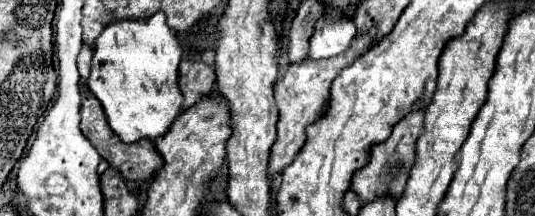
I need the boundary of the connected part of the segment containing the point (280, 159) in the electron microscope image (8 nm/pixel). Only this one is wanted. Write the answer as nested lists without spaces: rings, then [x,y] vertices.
[[[372,29],[366,35],[354,37],[350,49],[344,55],[332,57],[332,59],[320,59],[320,61],[312,61],[312,59],[304,59],[302,63],[290,65],[290,69],[286,71],[286,75],[276,83],[274,89],[274,99],[276,99],[276,107],[278,107],[278,137],[276,143],[270,149],[270,163],[268,163],[268,173],[270,179],[276,173],[282,173],[284,167],[288,167],[296,153],[300,151],[300,147],[306,141],[306,127],[314,121],[318,121],[328,105],[328,97],[330,97],[330,83],[336,77],[336,73],[344,67],[348,67],[350,63],[354,63],[364,51],[368,51],[372,37],[374,37],[376,29]]]

